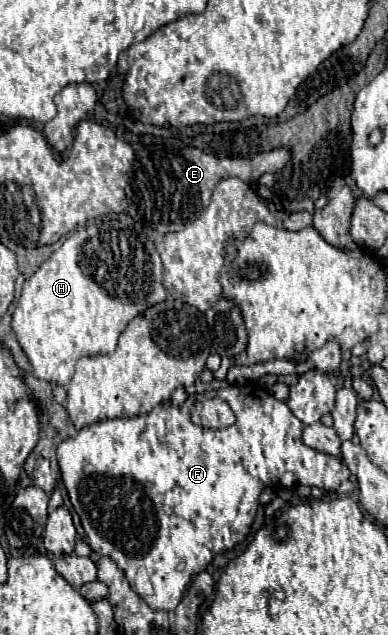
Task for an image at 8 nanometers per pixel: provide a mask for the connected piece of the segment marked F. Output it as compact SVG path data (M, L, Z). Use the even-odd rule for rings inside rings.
M231 384L213 390L211 396L219 396L231 406L237 416L233 426L225 430L195 426L189 414L195 398L189 398L183 406L159 404L149 414L135 418L99 420L57 446L61 478L87 532L89 546L97 554L113 558L133 590L153 610L175 610L191 580L217 554L231 550L247 538L259 508L259 494L265 486L291 488L303 484L331 492L349 478L349 470L339 458L303 444L303 422L265 388L257 384ZM141 586L153 586L153 592L141 594Z

